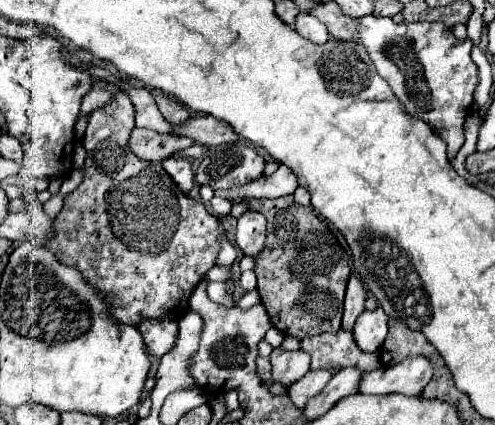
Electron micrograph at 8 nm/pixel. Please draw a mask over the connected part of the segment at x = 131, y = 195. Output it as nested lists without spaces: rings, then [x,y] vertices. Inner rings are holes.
[[[118,88],[114,100],[98,108],[84,132],[84,148],[88,152],[82,184],[66,194],[64,206],[56,216],[56,236],[46,248],[58,256],[58,262],[74,266],[98,290],[108,292],[112,316],[122,324],[138,326],[146,318],[180,320],[188,310],[188,300],[200,282],[200,270],[210,270],[218,256],[220,220],[210,214],[202,202],[186,196],[166,176],[160,162],[140,160],[128,146],[134,128],[134,106],[128,92]]]

